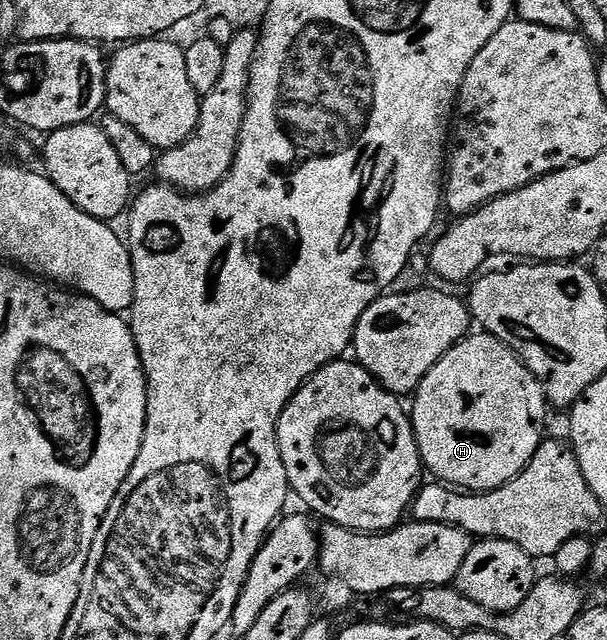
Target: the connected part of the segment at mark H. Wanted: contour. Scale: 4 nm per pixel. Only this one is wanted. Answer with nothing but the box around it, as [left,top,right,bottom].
[410,333,550,491]

